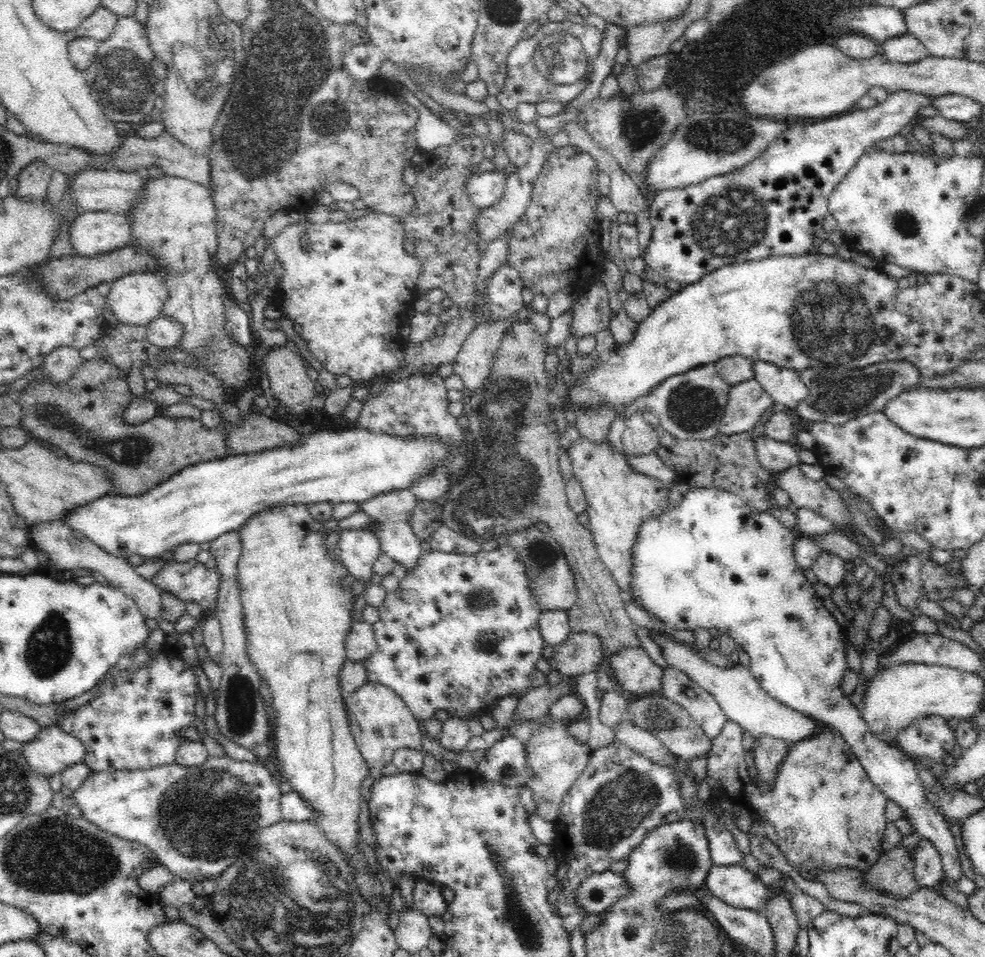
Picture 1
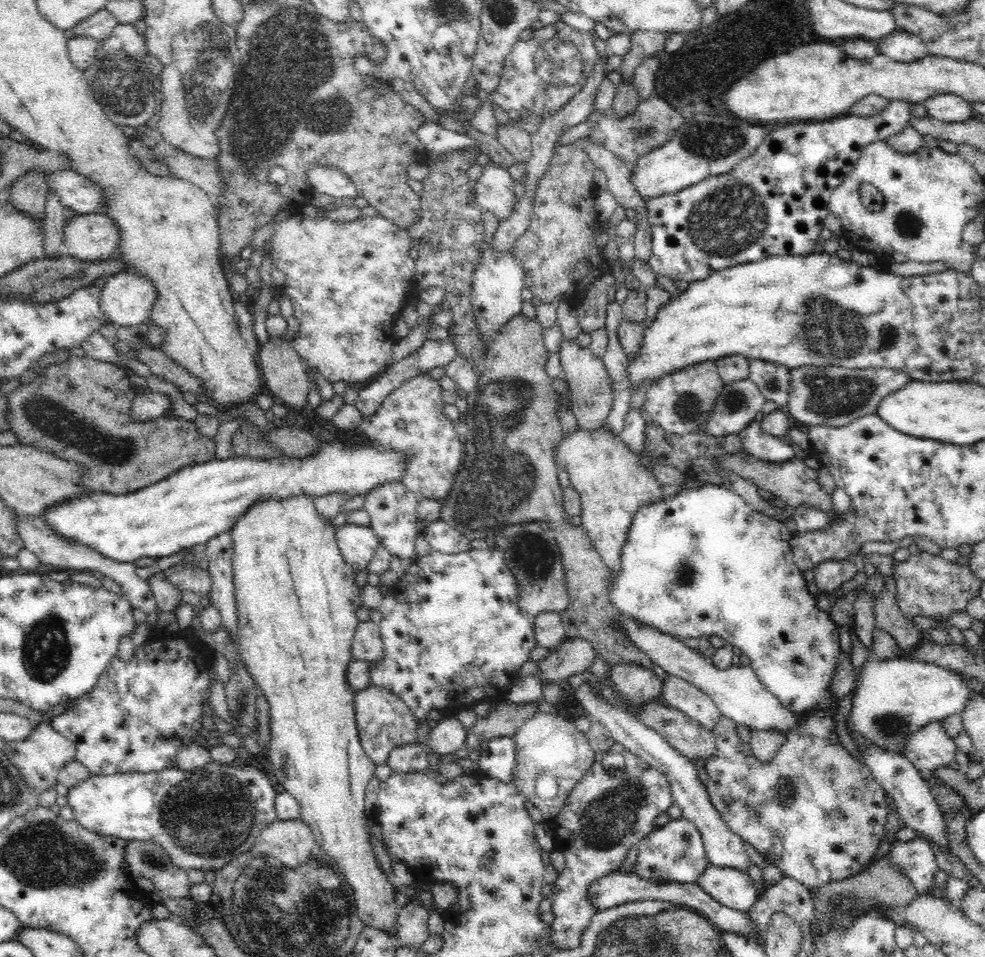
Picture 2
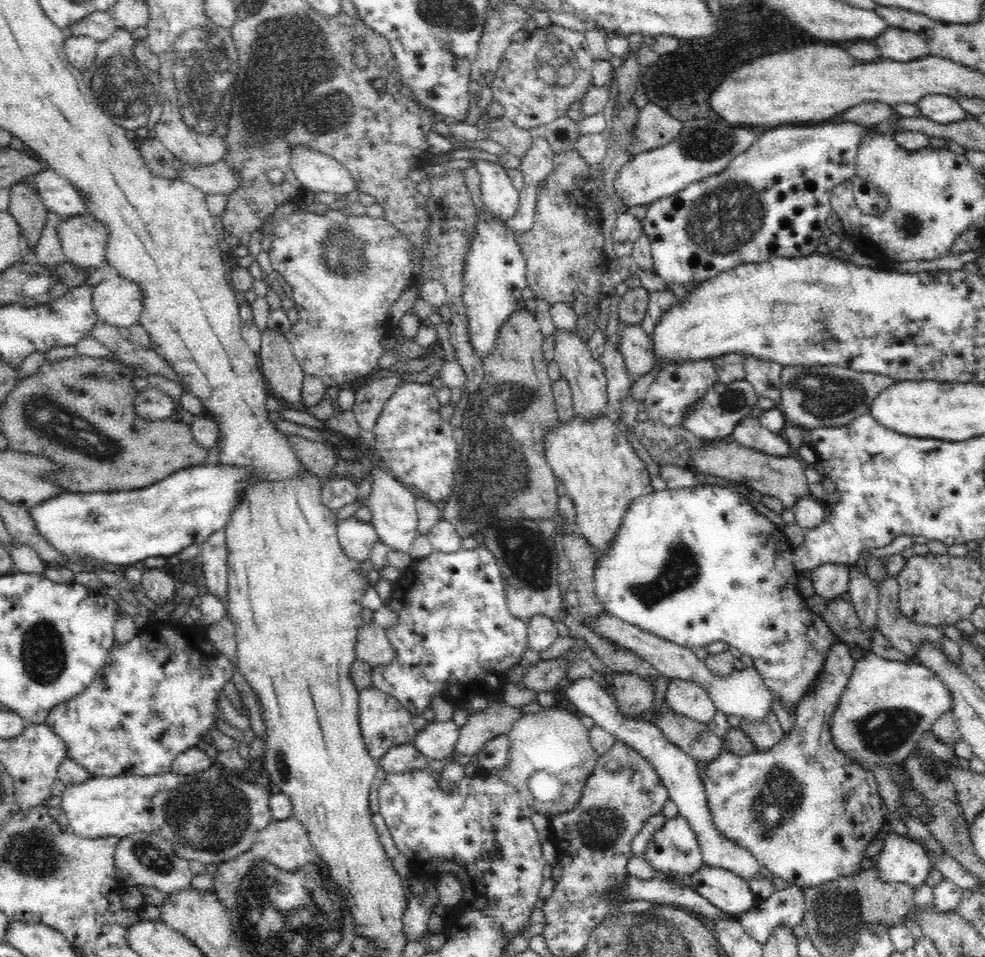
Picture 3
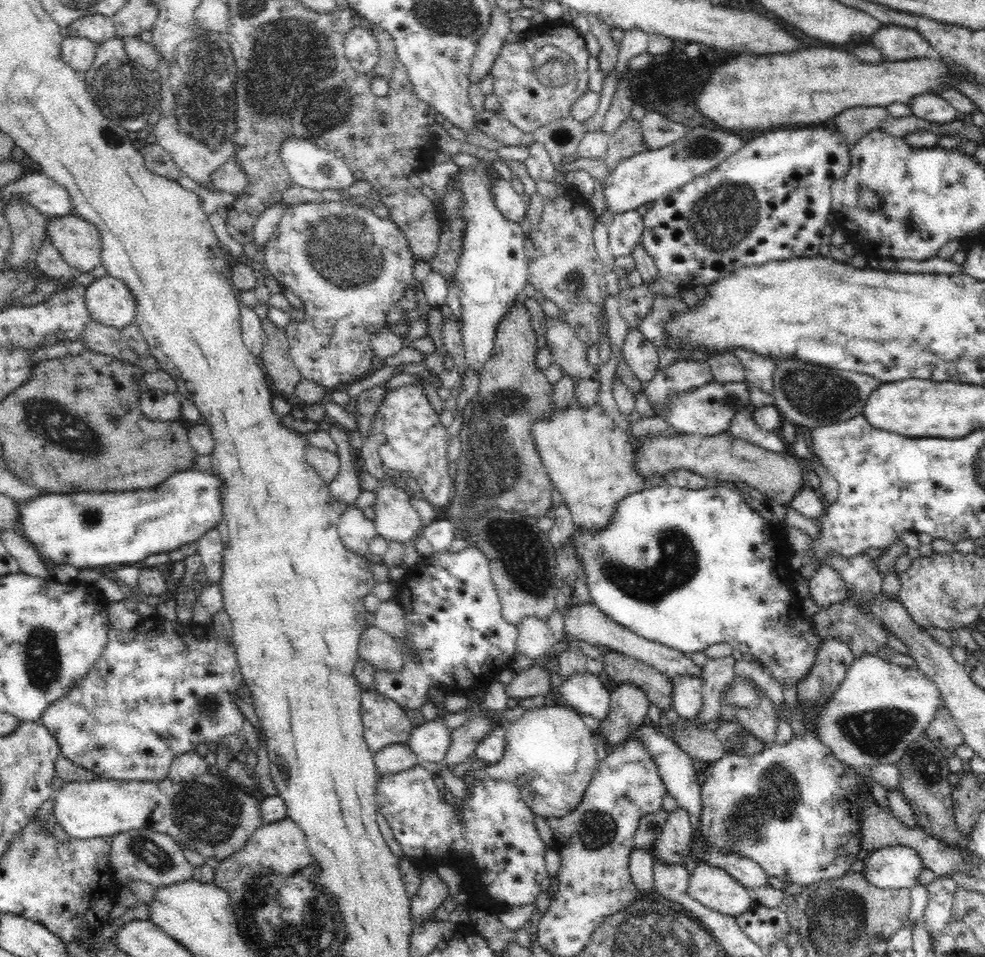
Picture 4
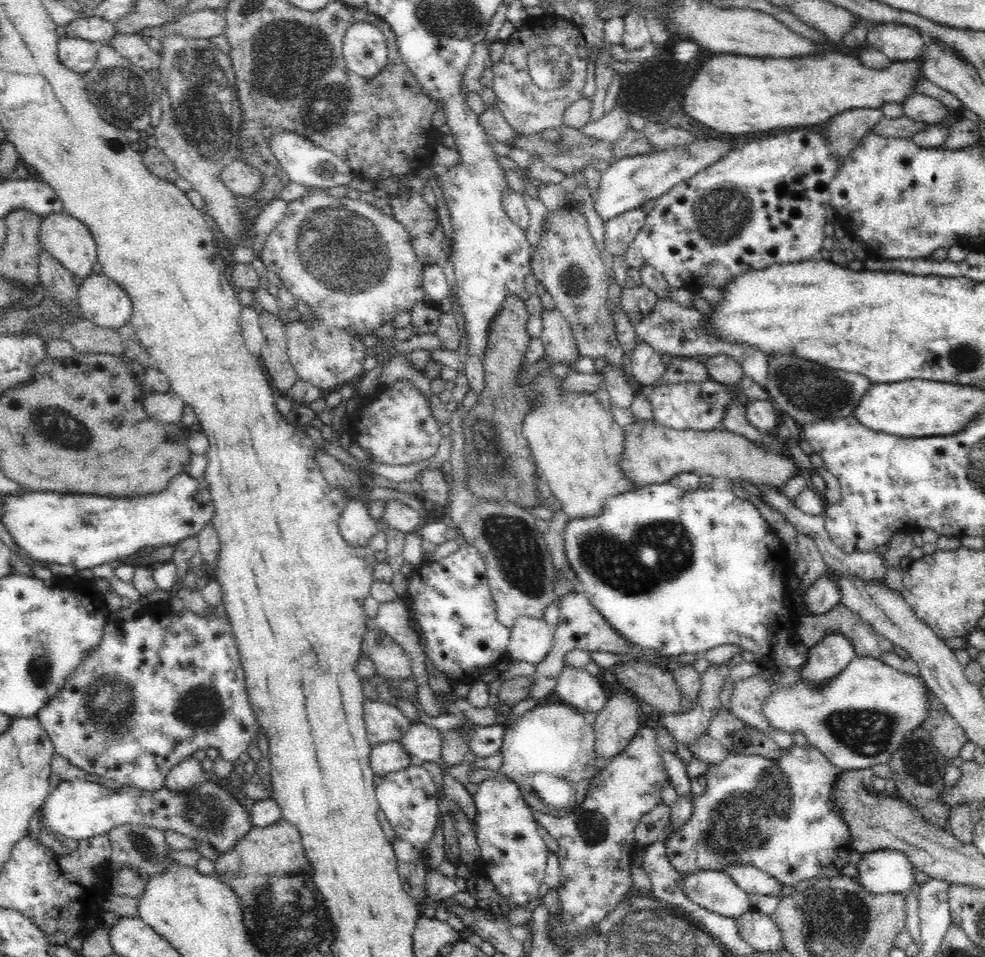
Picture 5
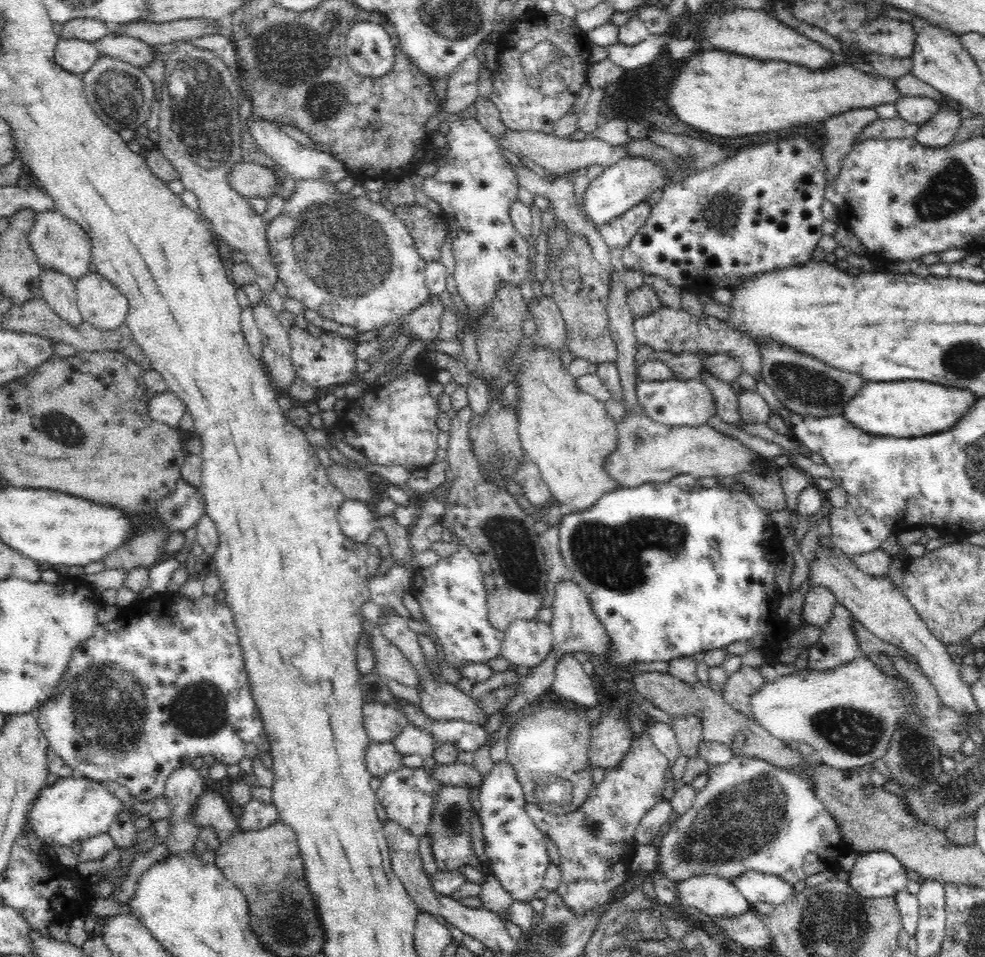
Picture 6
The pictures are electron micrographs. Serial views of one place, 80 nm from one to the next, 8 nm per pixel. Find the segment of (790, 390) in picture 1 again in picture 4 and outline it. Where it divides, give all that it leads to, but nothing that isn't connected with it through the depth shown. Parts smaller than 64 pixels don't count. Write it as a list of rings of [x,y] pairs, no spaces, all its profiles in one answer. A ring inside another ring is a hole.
[[[746,348],[732,349],[744,365],[745,379],[753,382],[760,390],[770,393],[773,391],[772,373],[775,369],[775,360],[770,357],[758,355]]]

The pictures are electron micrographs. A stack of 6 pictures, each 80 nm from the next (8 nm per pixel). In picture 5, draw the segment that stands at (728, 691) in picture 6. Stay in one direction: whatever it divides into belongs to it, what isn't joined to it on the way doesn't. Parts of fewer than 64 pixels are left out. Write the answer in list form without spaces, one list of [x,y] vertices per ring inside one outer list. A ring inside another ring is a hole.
[[[760,676],[737,680],[730,696],[730,710],[740,720],[765,734],[773,735],[773,729],[762,713],[762,703],[769,697],[774,684]]]

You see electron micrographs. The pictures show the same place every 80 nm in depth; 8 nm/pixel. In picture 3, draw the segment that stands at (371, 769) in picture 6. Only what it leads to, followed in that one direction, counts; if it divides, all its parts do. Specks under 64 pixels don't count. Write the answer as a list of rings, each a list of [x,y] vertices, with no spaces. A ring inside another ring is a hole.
[[[402,744],[390,748],[377,763],[386,774],[390,774],[426,769],[428,761],[429,758],[422,755],[414,744]]]

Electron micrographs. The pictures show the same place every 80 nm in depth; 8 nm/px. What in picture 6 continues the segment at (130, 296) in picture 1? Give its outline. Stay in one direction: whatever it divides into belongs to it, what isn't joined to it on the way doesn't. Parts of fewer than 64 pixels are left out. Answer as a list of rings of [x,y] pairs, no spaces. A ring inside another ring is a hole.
[[[88,272],[77,279],[75,299],[77,300],[83,322],[89,322],[98,330],[116,330],[125,323],[129,309],[128,299],[109,280],[97,273]]]

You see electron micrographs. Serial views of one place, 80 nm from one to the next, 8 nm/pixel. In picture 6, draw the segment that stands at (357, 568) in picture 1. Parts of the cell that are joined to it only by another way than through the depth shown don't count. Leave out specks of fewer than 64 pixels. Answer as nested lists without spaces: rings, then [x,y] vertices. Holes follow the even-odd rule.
[[[346,499],[338,509],[337,522],[348,539],[366,543],[370,534],[378,528],[378,515],[373,506],[359,500]]]

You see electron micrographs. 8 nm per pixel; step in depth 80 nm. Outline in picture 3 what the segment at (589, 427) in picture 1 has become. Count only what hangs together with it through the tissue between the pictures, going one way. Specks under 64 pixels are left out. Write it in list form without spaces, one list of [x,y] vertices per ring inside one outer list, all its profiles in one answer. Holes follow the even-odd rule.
[[[555,329],[553,360],[558,364],[561,378],[570,383],[573,399],[573,409],[582,419],[590,420],[601,415],[608,408],[607,376],[603,365],[593,358],[587,341],[583,341],[574,331]]]

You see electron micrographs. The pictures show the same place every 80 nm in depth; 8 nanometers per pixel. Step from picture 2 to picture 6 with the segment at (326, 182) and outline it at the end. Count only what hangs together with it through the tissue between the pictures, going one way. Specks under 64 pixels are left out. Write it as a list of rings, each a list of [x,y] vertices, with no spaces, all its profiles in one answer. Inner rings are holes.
[[[254,113],[246,118],[248,132],[256,139],[256,143],[262,147],[264,153],[280,165],[286,174],[290,174],[296,182],[298,180],[322,180],[331,184],[340,183],[346,176],[352,176],[346,169],[346,165],[334,157],[330,152],[318,152],[315,146],[301,146],[295,139],[282,133],[273,122],[255,118]]]

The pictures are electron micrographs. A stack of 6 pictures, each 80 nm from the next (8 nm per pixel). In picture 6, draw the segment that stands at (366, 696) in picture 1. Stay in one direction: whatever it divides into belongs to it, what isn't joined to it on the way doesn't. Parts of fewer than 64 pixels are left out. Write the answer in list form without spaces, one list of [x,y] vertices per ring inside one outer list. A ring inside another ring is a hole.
[[[365,702],[362,714],[367,738],[374,744],[393,742],[409,724],[403,712],[392,705]]]

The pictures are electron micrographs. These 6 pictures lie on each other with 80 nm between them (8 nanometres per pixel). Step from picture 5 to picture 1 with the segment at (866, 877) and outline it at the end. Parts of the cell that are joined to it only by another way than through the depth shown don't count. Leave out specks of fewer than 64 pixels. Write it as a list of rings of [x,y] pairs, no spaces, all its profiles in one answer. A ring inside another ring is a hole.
[[[925,838],[918,845],[909,850],[913,860],[914,879],[919,888],[932,889],[940,883],[943,875],[943,864],[939,850]]]

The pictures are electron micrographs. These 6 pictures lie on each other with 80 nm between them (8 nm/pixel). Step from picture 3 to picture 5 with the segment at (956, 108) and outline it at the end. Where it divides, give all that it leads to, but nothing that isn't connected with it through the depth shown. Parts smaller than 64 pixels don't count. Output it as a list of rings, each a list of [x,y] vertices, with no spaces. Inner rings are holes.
[[[922,93],[907,96],[901,105],[906,117],[926,125],[937,125],[946,120],[950,114],[944,104]]]

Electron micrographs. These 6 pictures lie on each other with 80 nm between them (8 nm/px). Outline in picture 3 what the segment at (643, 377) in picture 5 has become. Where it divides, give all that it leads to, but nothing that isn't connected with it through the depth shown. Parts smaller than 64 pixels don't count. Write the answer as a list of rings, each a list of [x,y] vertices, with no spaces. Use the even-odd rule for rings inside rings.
[[[626,324],[620,337],[620,351],[629,374],[634,378],[648,374],[654,368],[656,358],[654,358],[652,339],[646,334],[642,325]]]

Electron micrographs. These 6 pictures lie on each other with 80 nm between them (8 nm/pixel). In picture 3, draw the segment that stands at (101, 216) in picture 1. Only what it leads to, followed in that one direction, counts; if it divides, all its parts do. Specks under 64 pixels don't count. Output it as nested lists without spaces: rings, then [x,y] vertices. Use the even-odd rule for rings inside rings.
[[[86,214],[76,215],[62,219],[57,231],[67,262],[92,271],[106,262],[109,232],[103,222]]]

